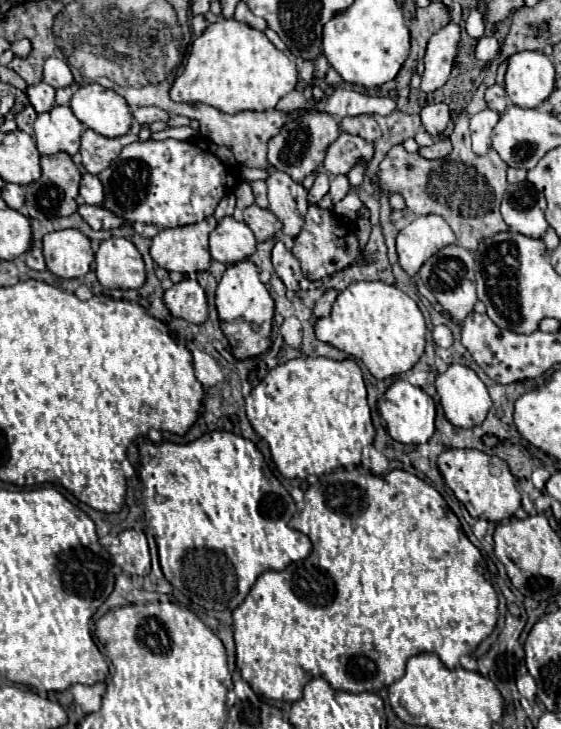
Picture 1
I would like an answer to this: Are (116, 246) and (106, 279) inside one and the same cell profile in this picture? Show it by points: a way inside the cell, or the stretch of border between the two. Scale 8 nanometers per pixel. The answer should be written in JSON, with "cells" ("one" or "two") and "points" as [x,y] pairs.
{"cells":"one","points":[[122,266]]}

